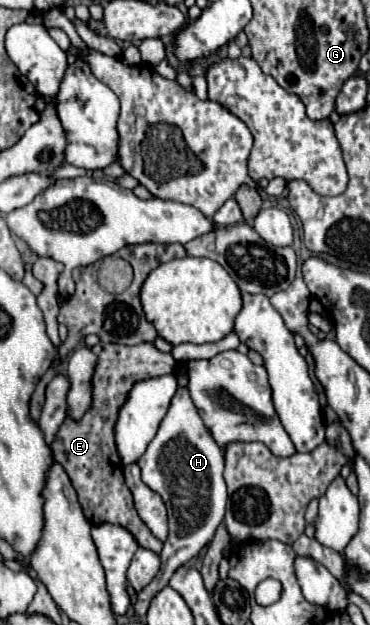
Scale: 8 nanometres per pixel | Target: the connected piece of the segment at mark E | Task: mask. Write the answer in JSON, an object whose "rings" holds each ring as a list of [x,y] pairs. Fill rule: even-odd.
{"rings":[[[99,342],[93,346],[93,352],[97,354],[99,362],[93,376],[93,408],[79,420],[73,422],[71,418],[65,418],[63,426],[59,428],[55,442],[53,442],[53,456],[55,460],[65,468],[69,474],[73,488],[77,490],[79,504],[83,508],[83,514],[91,524],[119,524],[127,528],[141,548],[153,550],[155,554],[161,554],[163,542],[147,530],[147,524],[139,518],[133,496],[123,480],[123,464],[117,456],[115,438],[113,438],[113,426],[117,422],[117,412],[127,400],[129,390],[135,382],[143,378],[173,374],[177,368],[177,362],[171,354],[159,352],[153,344],[143,342],[139,346],[119,346],[119,344],[105,344]]]}

